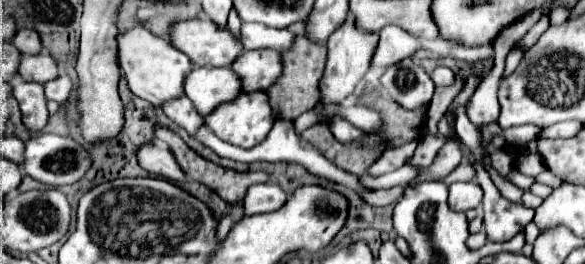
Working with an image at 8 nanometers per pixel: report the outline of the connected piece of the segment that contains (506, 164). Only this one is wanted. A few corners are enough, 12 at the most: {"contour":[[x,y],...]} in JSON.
{"contour":[[494,151],[492,165],[506,177],[510,171],[510,155]]}

